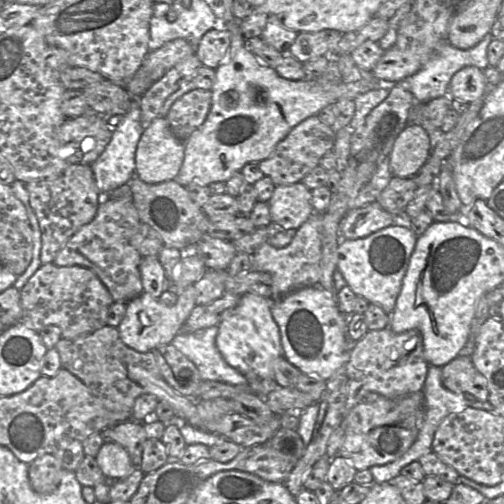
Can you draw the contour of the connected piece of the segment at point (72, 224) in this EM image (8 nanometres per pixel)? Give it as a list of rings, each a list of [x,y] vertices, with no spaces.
[[[71,164],[59,176],[33,180],[25,184],[29,201],[41,231],[41,264],[52,263],[67,240],[96,215],[104,196],[97,189],[92,168],[88,164]]]

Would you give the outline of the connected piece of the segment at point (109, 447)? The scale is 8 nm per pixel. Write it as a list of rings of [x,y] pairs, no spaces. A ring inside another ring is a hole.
[[[105,442],[95,459],[106,478],[123,479],[136,468],[126,449],[116,442]]]

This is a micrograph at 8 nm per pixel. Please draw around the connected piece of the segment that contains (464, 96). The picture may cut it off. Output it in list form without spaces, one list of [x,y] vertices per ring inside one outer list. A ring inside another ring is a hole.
[[[468,66],[453,75],[448,95],[452,99],[471,104],[482,97],[488,88],[484,71],[475,66]]]

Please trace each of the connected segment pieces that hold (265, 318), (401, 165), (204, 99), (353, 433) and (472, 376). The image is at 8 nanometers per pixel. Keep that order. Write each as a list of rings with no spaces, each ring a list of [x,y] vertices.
[[[245,293],[240,296],[238,304],[218,324],[216,346],[224,360],[240,373],[258,374],[261,379],[274,379],[274,362],[283,356],[280,330],[271,312],[271,300],[255,293]]]
[[[408,124],[397,137],[390,154],[393,176],[413,177],[430,157],[430,138],[426,130],[416,124]]]
[[[194,89],[177,99],[165,117],[172,133],[187,140],[205,122],[212,105],[212,91]]]
[[[415,392],[400,398],[380,396],[373,403],[359,403],[345,418],[344,441],[339,455],[344,457],[357,470],[381,466],[400,458],[415,442],[424,420],[424,394]]]
[[[458,355],[444,365],[441,380],[449,391],[457,394],[471,393],[478,401],[488,401],[488,382],[467,355]]]

